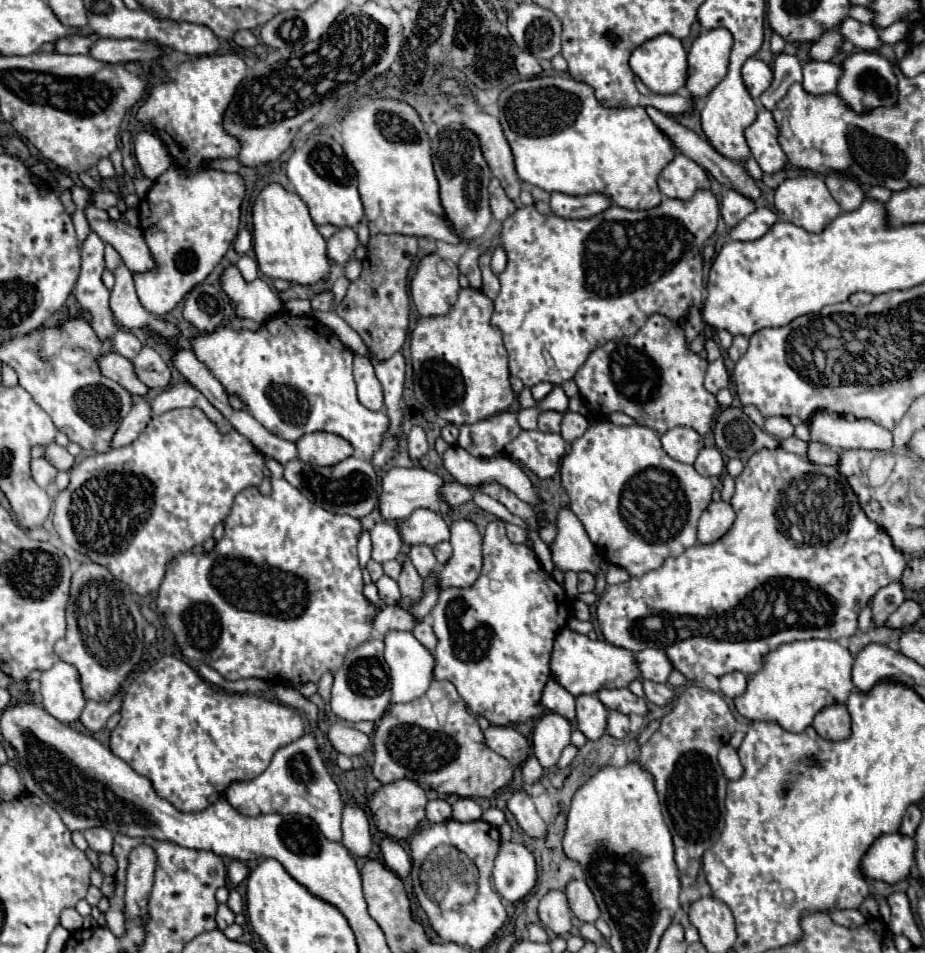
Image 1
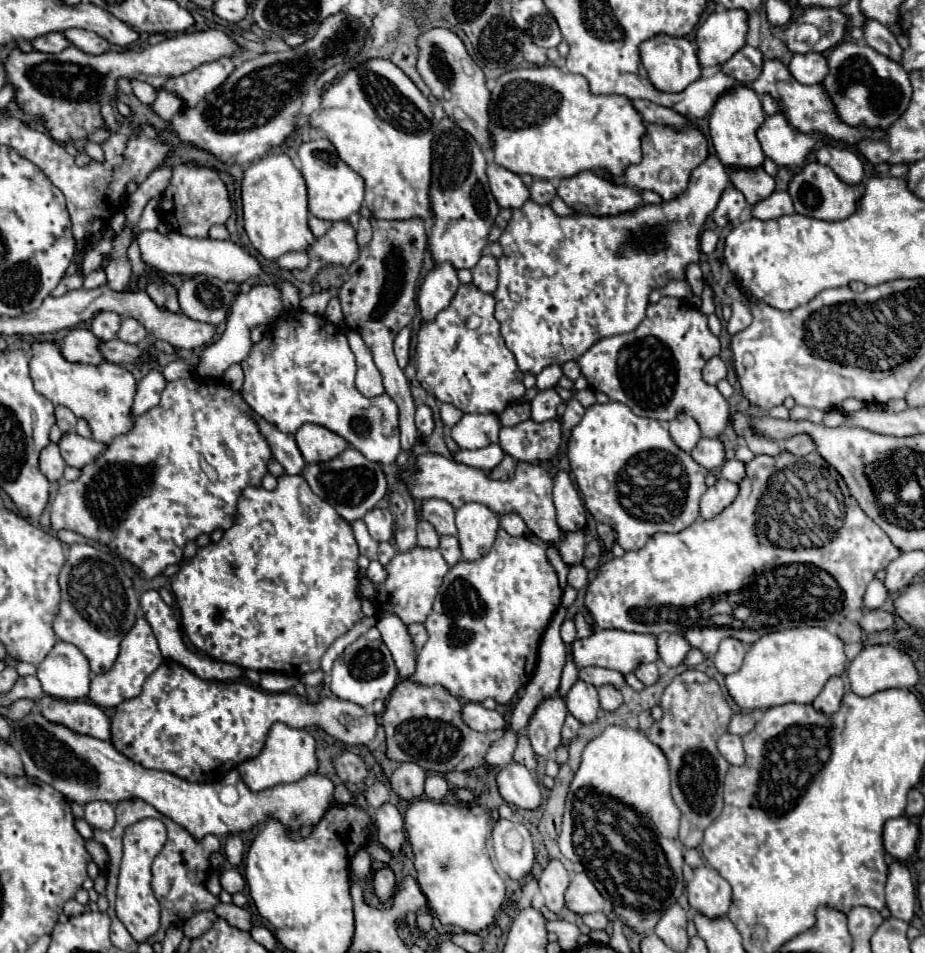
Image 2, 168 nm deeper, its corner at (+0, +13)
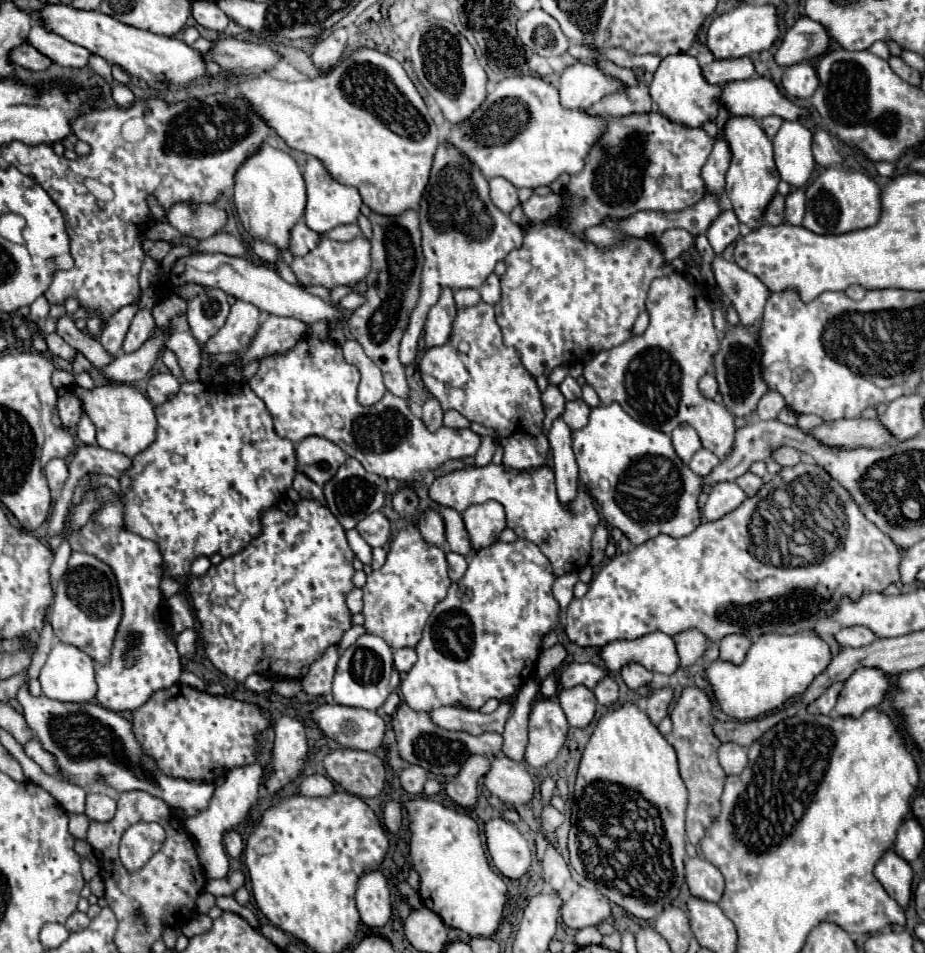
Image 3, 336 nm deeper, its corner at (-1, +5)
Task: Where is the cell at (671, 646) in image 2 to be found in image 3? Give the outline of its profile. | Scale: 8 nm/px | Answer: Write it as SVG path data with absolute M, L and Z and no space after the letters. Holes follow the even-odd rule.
M698 629L682 631L682 633L674 635L674 641L676 641L676 649L678 649L678 655L680 655L680 665L682 667L694 665L704 655L704 651L708 647L706 635Z

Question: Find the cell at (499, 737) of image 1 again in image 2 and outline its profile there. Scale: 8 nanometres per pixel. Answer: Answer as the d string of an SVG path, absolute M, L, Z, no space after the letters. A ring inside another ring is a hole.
M465 703L463 705L463 721L475 731L507 729L503 715L499 715L497 711L485 709L481 703Z

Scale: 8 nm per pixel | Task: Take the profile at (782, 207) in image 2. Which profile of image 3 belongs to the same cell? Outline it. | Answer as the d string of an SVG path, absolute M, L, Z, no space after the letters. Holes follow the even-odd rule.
M794 189L786 197L786 221L790 225L802 225L804 211L806 211L806 195L804 195L804 189Z

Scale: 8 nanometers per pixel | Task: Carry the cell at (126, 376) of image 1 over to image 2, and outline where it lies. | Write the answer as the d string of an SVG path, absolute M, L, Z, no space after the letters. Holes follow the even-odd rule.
M71 329L63 339L63 355L69 361L99 365L105 361L101 341L89 329Z

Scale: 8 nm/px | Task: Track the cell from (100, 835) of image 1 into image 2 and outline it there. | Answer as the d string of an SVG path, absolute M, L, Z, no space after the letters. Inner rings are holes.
M91 801L89 805L85 805L85 821L93 829L109 831L115 825L115 809L113 805L103 803L103 801Z

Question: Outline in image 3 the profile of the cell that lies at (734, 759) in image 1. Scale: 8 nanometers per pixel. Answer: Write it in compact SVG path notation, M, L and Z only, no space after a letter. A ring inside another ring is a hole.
M722 743L718 749L718 759L720 759L720 765L726 771L726 775L742 773L742 769L748 763L746 749L736 743Z

